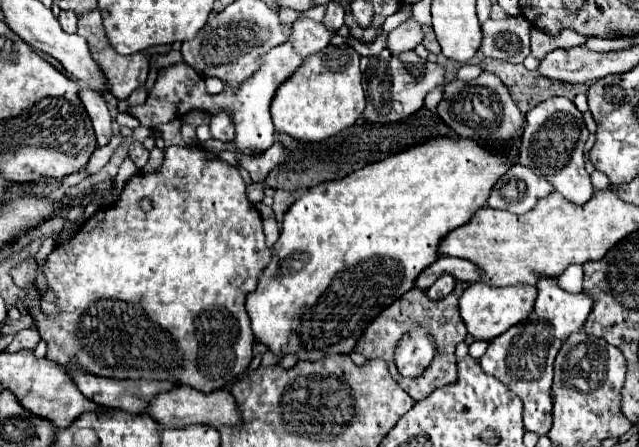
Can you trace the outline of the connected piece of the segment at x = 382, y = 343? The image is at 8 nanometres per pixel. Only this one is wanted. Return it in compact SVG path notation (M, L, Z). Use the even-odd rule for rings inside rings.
M457 281L455 289L453 289L447 297L443 297L443 299L439 299L439 301L431 301L423 289L413 287L411 291L407 291L405 295L401 295L393 305L389 305L389 307L367 327L367 331L363 333L363 337L361 337L359 343L357 343L355 351L363 353L367 359L375 359L375 357L385 359L385 361L389 363L389 371L391 371L393 379L395 379L415 401L425 399L431 391L435 391L435 389L439 389L439 387L443 387L443 385L449 385L449 383L453 383L453 381L457 379L455 347L457 347L457 343L461 343L461 341L465 339L465 335L467 335L467 327L465 327L465 323L463 323L463 319L461 319L461 315L459 315L459 297L461 297L461 293L463 293L467 287L469 287L469 283ZM413 327L421 327L421 329L427 329L427 331L429 331L429 335L433 337L433 343L437 345L437 347L435 347L435 349L437 349L437 355L433 357L433 367L429 367L427 371L423 371L421 377L417 377L417 379L407 379L407 377L403 377L403 375L397 371L395 361L393 361L393 353L395 353L397 341L401 341L403 335L409 333Z

